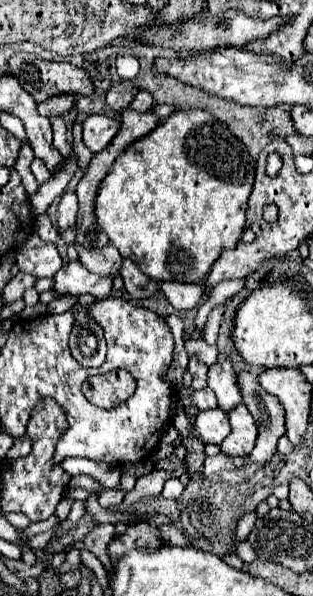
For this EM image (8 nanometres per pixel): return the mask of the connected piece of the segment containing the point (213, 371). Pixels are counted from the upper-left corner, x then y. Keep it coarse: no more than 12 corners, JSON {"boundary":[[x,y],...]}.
{"boundary":[[219,356],[209,368],[207,386],[225,412],[241,402],[235,370]]}

